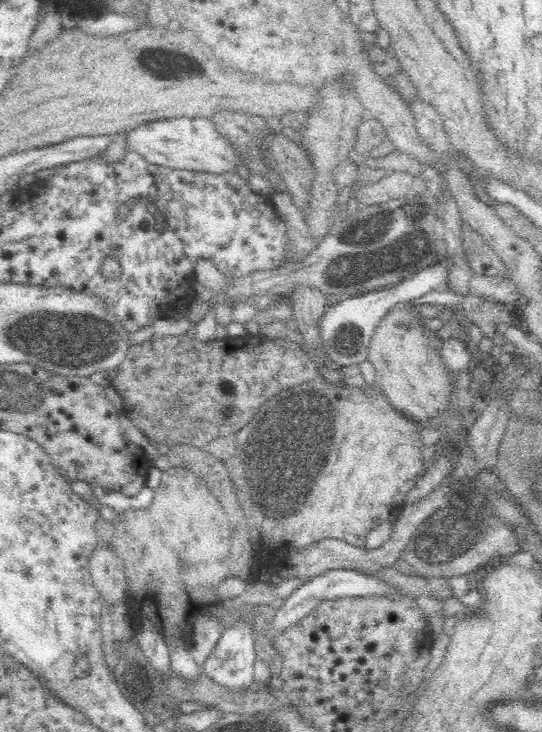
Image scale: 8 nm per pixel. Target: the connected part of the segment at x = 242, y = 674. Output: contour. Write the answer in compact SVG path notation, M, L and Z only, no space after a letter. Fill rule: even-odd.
M238 620L228 628L222 638L218 640L214 652L210 654L207 662L202 664L202 673L214 681L218 690L226 688L230 692L237 693L248 690L254 684L254 665L257 655L254 646L254 631L252 623L246 620Z

